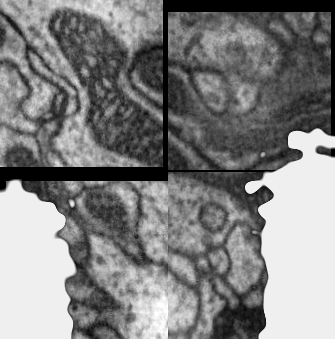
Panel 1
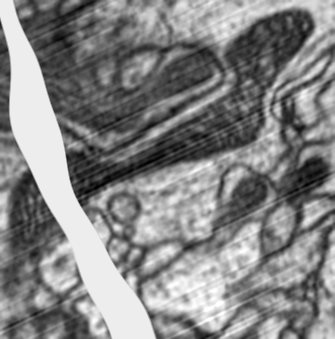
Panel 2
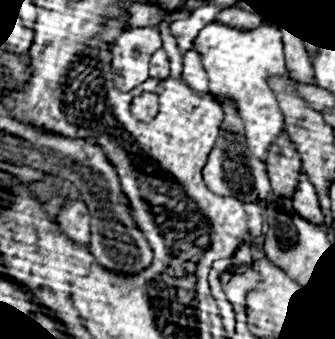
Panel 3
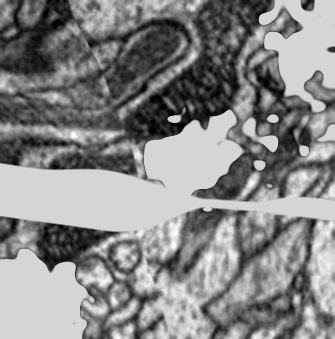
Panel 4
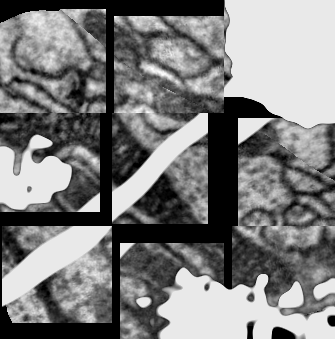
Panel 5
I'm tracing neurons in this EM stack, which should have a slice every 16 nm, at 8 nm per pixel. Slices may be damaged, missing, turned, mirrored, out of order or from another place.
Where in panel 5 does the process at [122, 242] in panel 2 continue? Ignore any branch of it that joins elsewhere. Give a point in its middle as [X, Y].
[297, 215]

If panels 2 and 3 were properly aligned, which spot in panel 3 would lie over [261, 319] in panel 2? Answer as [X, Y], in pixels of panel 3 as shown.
[311, 72]

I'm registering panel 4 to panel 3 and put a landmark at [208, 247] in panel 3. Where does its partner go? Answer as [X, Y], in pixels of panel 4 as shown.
[233, 85]

